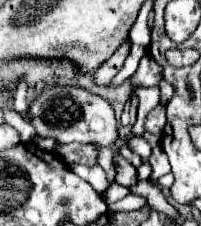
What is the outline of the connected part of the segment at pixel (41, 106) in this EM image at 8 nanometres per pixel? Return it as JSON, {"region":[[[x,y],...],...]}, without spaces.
{"region":[[[52,86],[52,88],[44,90],[44,94],[38,96],[30,104],[30,114],[32,114],[32,124],[36,128],[36,134],[42,138],[54,138],[58,144],[70,144],[70,142],[88,144],[88,142],[96,140],[102,146],[110,146],[114,150],[114,162],[118,164],[116,182],[122,186],[136,184],[136,168],[126,158],[122,158],[120,150],[114,146],[114,140],[118,138],[118,130],[116,130],[118,122],[114,118],[112,106],[106,100],[102,100],[82,88]]]}

